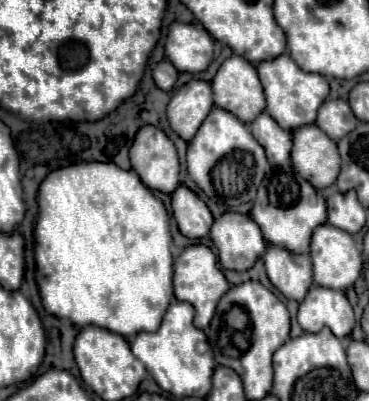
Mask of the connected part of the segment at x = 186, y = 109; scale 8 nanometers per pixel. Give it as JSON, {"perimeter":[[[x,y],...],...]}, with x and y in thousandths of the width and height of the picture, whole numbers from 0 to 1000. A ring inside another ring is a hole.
{"perimeter":[[[515,200],[477,224],[455,254],[455,304],[493,349],[520,349],[547,299],[564,289],[575,254],[575,219],[553,200]]]}

